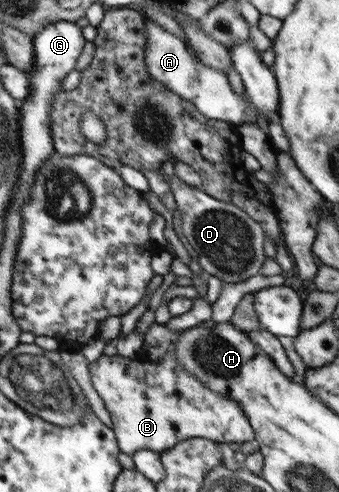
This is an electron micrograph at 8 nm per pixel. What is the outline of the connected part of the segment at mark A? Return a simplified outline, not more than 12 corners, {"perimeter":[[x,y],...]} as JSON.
{"perimeter":[[145,18],[149,74],[210,120],[247,121],[244,96]]}

